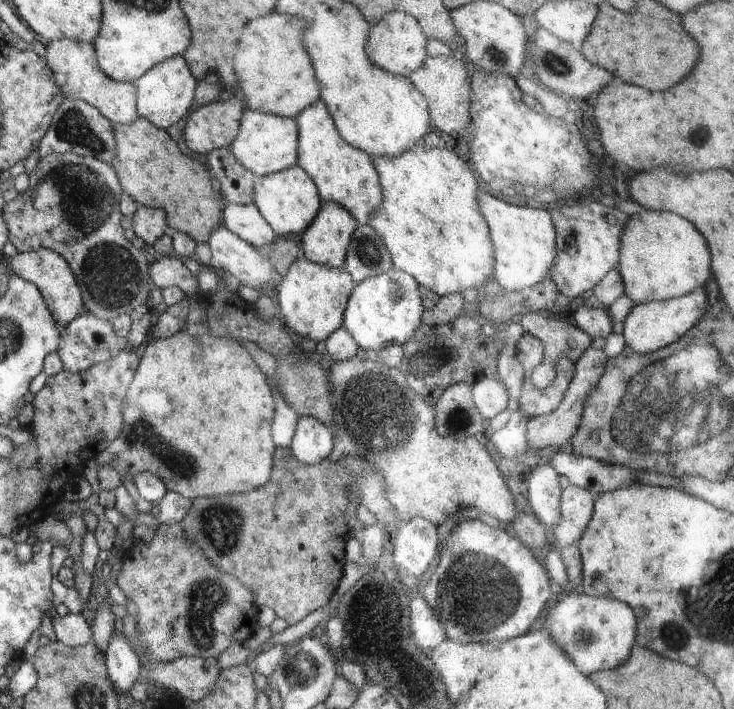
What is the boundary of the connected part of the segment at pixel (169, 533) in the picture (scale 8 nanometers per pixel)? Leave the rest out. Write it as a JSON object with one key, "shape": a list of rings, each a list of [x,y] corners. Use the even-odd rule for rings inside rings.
{"shape":[[[160,523],[158,528],[155,530],[155,535],[152,538],[151,542],[146,543],[140,539],[134,540],[130,548],[121,554],[122,568],[119,572],[119,575],[116,579],[117,585],[120,587],[120,590],[124,592],[128,601],[135,602],[138,608],[138,614],[136,617],[136,626],[140,636],[144,639],[143,645],[146,647],[147,652],[152,654],[152,658],[162,661],[163,663],[173,660],[175,656],[187,656],[187,657],[202,657],[202,658],[218,658],[224,650],[226,650],[232,644],[246,643],[246,640],[249,639],[256,628],[258,628],[257,622],[257,612],[258,606],[254,602],[253,594],[248,590],[237,578],[230,576],[230,574],[224,574],[220,570],[216,570],[210,560],[206,560],[206,556],[202,556],[200,548],[194,546],[192,540],[188,540],[186,532],[181,523],[172,523],[164,524]],[[228,602],[234,602],[236,604],[236,616],[232,616],[234,620],[226,622],[224,620],[224,606]]]}

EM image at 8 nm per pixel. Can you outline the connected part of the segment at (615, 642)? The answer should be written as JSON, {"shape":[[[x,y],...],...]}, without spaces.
{"shape":[[[565,589],[543,622],[543,630],[584,676],[624,664],[634,646],[638,621],[634,611],[618,600]]]}

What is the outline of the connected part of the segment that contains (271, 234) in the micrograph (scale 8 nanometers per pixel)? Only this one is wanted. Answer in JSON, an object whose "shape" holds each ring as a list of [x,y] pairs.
{"shape":[[[226,203],[222,211],[222,224],[255,249],[278,240],[277,234],[254,203],[249,205]]]}

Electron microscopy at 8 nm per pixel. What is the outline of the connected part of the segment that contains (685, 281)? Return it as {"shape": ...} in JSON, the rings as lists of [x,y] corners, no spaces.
{"shape":[[[644,210],[628,218],[616,268],[622,274],[625,295],[642,304],[684,296],[690,290],[706,284],[710,278],[710,252],[702,234],[684,218],[662,212]]]}

